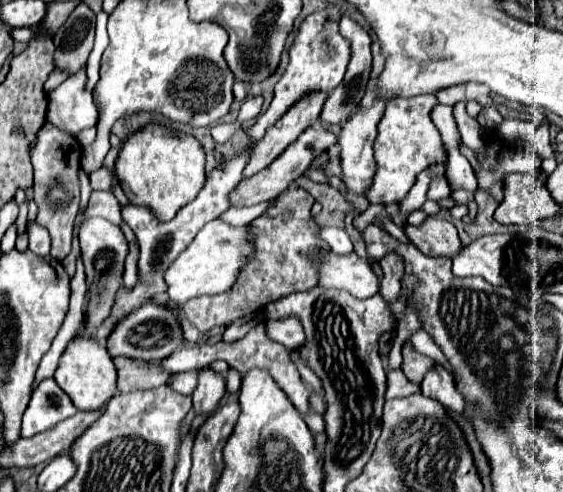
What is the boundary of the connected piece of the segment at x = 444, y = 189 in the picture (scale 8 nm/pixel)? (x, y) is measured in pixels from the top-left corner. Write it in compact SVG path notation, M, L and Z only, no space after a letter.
M444 176L436 177L432 180L430 188L427 192L427 198L434 201L439 201L444 198L451 197L451 189Z

